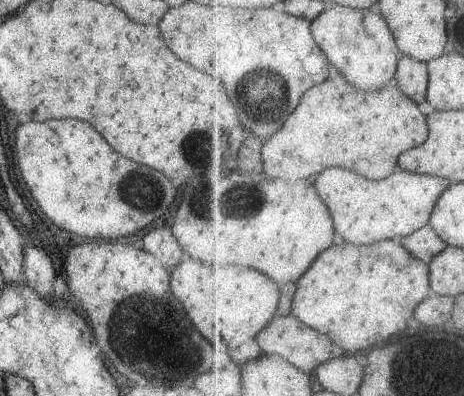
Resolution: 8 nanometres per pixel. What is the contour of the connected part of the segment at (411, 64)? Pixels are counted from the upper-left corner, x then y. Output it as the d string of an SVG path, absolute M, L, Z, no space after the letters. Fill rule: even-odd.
M404 55L399 63L396 83L416 103L429 101L429 88L431 87L429 63Z

